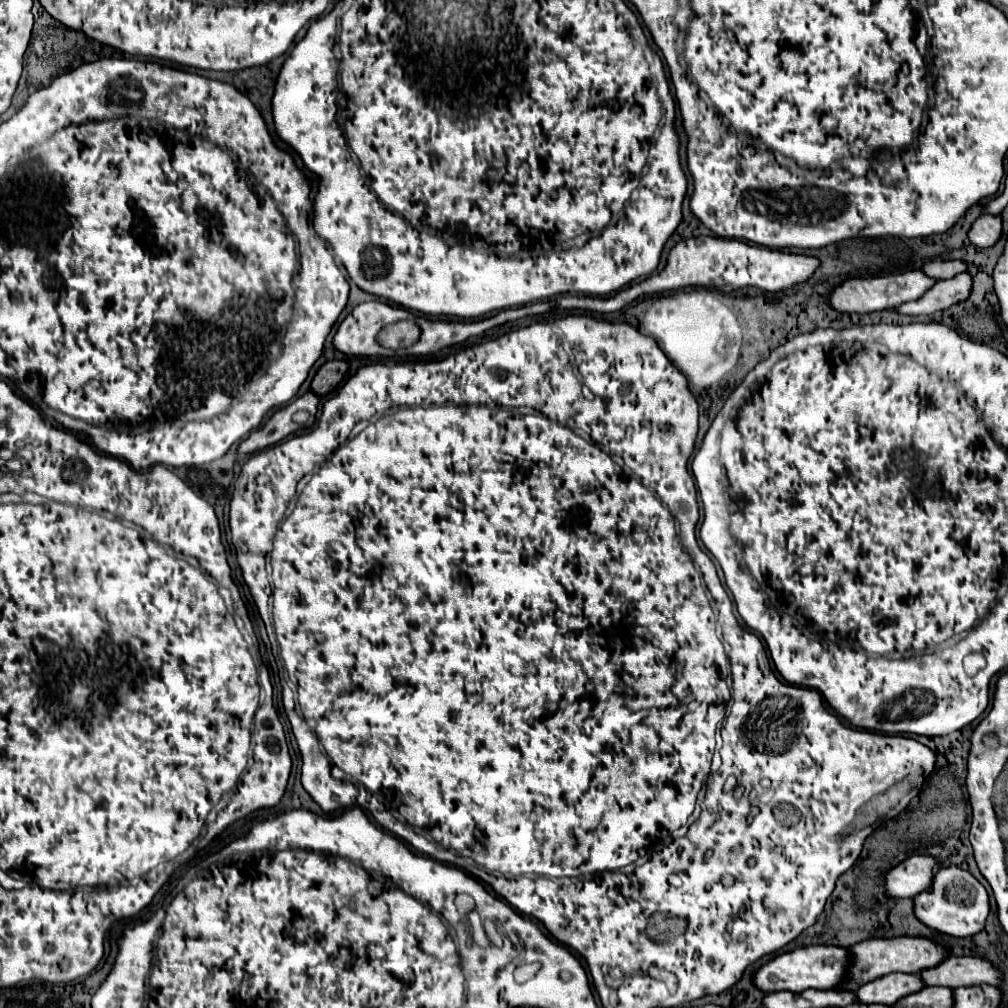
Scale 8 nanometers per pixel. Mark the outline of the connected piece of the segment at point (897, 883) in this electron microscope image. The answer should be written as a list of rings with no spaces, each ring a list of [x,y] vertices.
[[[917,854],[903,860],[887,872],[887,894],[893,898],[915,898],[933,888],[933,876],[939,862],[929,854]]]

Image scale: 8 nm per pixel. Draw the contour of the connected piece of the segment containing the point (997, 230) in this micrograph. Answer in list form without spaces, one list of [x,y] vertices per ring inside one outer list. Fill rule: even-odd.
[[[981,214],[971,230],[969,230],[969,240],[975,244],[975,246],[981,246],[981,248],[989,248],[989,246],[995,246],[997,240],[1001,238],[1001,232],[1003,232],[1003,224],[1001,224],[1001,216],[993,216],[993,214]]]

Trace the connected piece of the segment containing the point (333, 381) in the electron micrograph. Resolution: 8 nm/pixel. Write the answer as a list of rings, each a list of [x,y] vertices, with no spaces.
[[[347,360],[325,362],[315,374],[315,378],[311,382],[311,390],[317,392],[319,396],[325,396],[327,392],[331,392],[333,388],[337,388],[341,384],[341,380],[345,378],[347,370],[349,370],[349,362]]]

